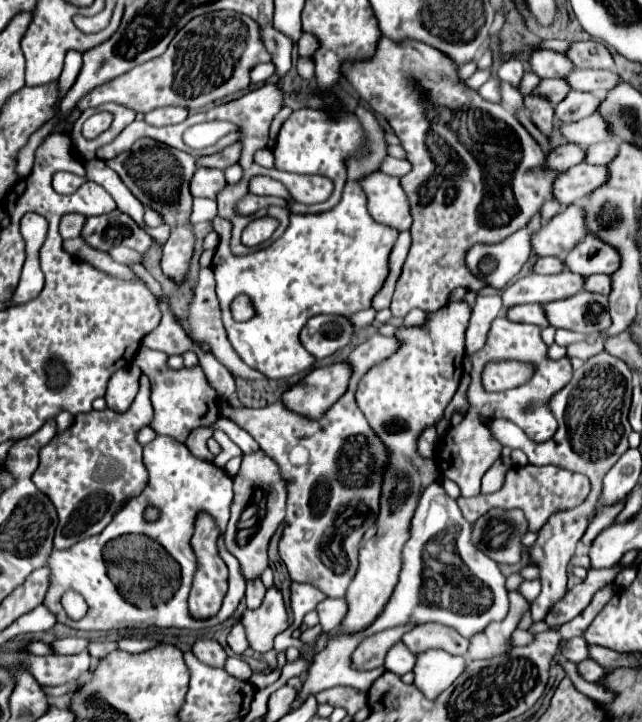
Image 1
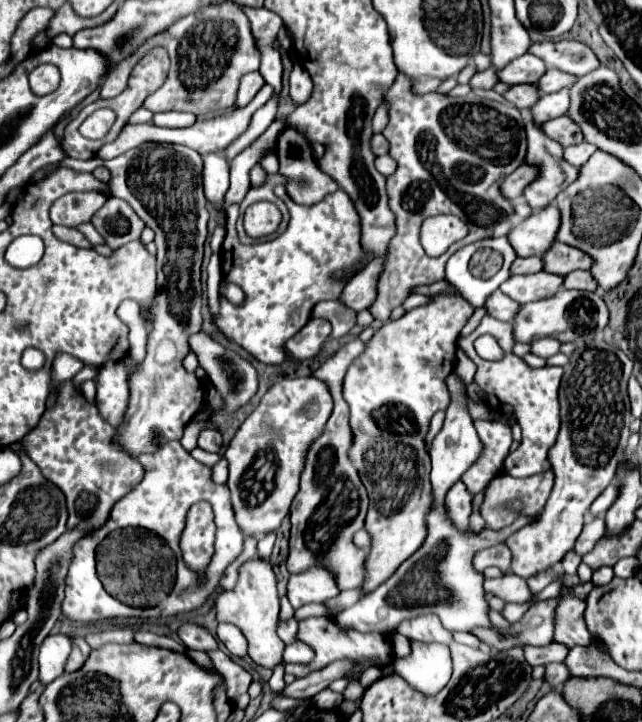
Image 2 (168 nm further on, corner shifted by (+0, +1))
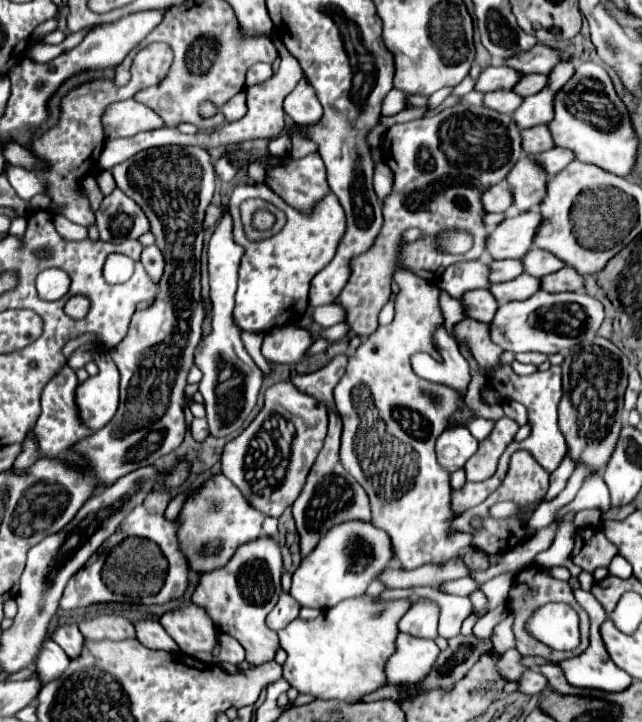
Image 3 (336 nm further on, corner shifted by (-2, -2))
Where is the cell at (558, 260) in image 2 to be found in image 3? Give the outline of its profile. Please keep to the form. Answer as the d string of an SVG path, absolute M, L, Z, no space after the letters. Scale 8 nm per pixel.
M532 247L532 253L528 251L522 263L524 263L524 273L534 277L552 275L554 271L560 271L562 267L566 267L562 261L556 259L556 255L552 255L550 251L542 251L540 247Z

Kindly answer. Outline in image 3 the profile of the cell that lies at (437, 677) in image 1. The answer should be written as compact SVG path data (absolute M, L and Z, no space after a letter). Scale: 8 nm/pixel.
M400 633L396 639L396 653L386 663L386 685L422 683L434 669L438 655L440 649L434 641Z

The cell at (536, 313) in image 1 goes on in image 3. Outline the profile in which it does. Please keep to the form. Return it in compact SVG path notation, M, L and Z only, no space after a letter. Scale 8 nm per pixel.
M486 289L468 291L462 303L468 317L474 317L476 321L484 321L484 323L490 323L490 319L494 319L494 311L498 309L494 295L490 295L490 291Z

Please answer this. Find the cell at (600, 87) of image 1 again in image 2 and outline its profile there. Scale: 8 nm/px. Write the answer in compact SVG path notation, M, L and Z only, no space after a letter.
M548 68L548 70L542 74L542 78L536 82L536 86L538 86L538 90L540 90L542 94L550 94L550 92L556 92L556 90L560 90L560 88L564 88L564 86L570 88L570 86L572 86L572 80L576 80L576 76L568 76L566 72Z

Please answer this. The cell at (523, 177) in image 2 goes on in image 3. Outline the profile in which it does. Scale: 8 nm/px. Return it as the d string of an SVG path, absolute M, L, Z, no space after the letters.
M498 183L498 185L490 187L482 195L482 203L484 203L484 211L488 211L488 213L508 211L510 209L510 185Z

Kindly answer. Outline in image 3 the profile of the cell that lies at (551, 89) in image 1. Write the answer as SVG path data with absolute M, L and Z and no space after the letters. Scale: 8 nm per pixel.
M494 91L494 93L484 95L484 105L500 113L512 113L514 109L522 105L522 99L524 97L520 97L514 91Z

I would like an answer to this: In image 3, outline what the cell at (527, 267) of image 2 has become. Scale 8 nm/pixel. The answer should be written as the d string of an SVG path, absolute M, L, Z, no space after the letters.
M492 261L490 263L490 281L492 283L504 283L504 281L512 281L518 275L522 275L522 263L520 261Z

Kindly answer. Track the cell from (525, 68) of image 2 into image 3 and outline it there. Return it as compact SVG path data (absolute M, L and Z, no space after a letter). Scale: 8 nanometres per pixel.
M500 65L500 67L486 67L478 81L476 81L476 89L482 93L490 93L490 91L500 91L500 89L512 89L514 83L518 83L518 79L522 79L520 71L512 71L512 67Z

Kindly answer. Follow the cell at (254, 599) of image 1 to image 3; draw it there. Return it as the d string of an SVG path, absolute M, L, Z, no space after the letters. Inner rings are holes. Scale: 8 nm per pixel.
M222 473L210 477L202 485L202 489L186 501L178 519L182 523L178 529L178 539L180 539L184 553L188 555L190 567L196 573L210 573L210 571L216 571L218 567L224 567L234 557L234 551L242 543L250 543L250 539L262 537L262 523L264 523L264 515L260 511L252 509L246 503L244 495ZM212 539L222 541L222 551L216 557L206 557L206 555L202 555L202 545Z

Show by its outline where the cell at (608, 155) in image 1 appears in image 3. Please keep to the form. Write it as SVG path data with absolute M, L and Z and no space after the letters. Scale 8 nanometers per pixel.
M558 147L558 149L550 149L550 151L544 151L542 155L536 155L538 161L542 163L542 167L548 171L548 175L556 175L558 171L562 171L568 163L574 161L574 153L572 151L566 151L564 147Z

